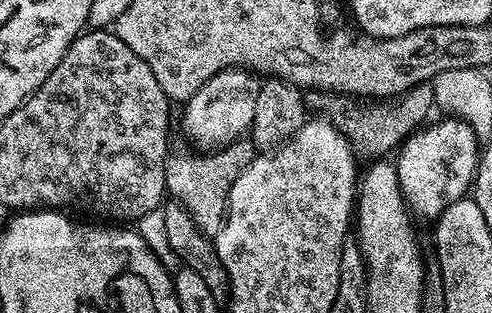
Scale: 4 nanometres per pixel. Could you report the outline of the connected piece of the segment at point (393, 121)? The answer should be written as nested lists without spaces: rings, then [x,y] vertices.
[[[430,84],[414,86],[406,94],[400,94],[398,98],[384,101],[382,104],[372,104],[355,96],[334,92],[312,93],[309,102],[312,107],[315,105],[319,109],[316,111],[322,117],[332,122],[347,137],[354,153],[360,159],[367,158],[366,160],[378,159],[386,155],[383,154],[386,150],[394,151],[404,138],[420,129],[432,117],[431,110],[436,109],[433,88]]]

